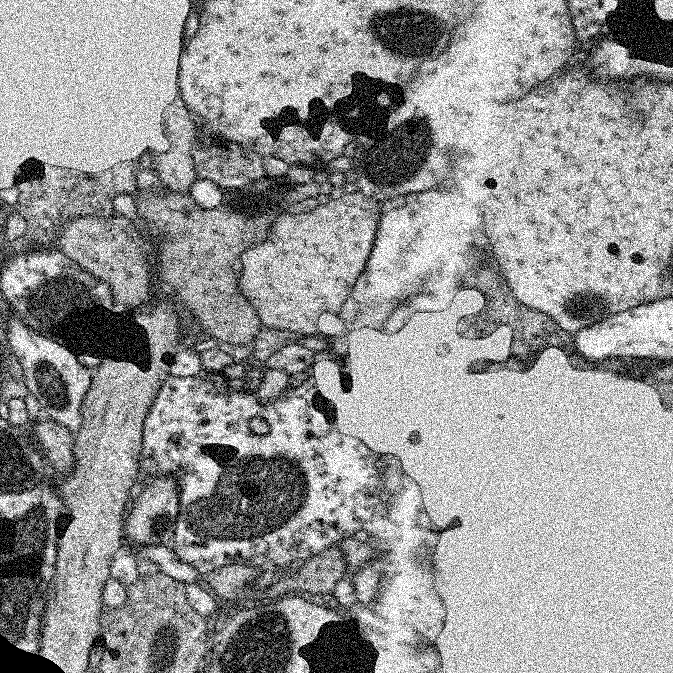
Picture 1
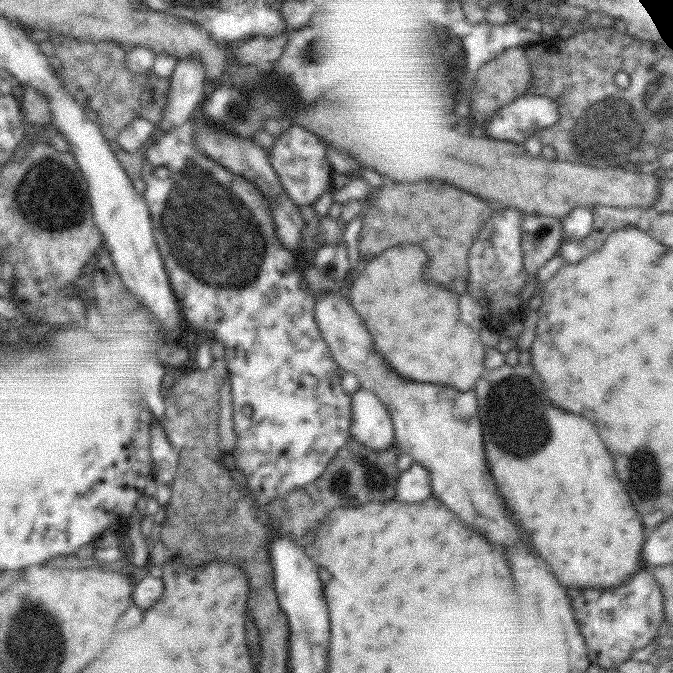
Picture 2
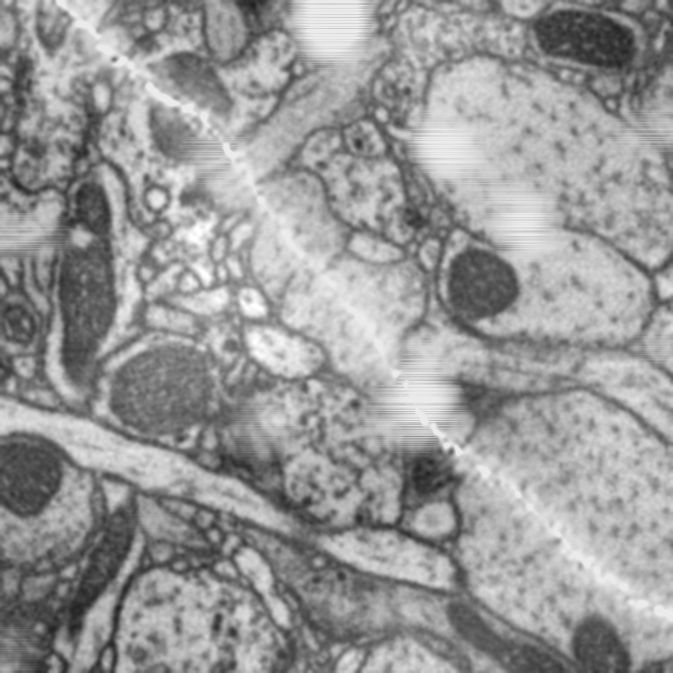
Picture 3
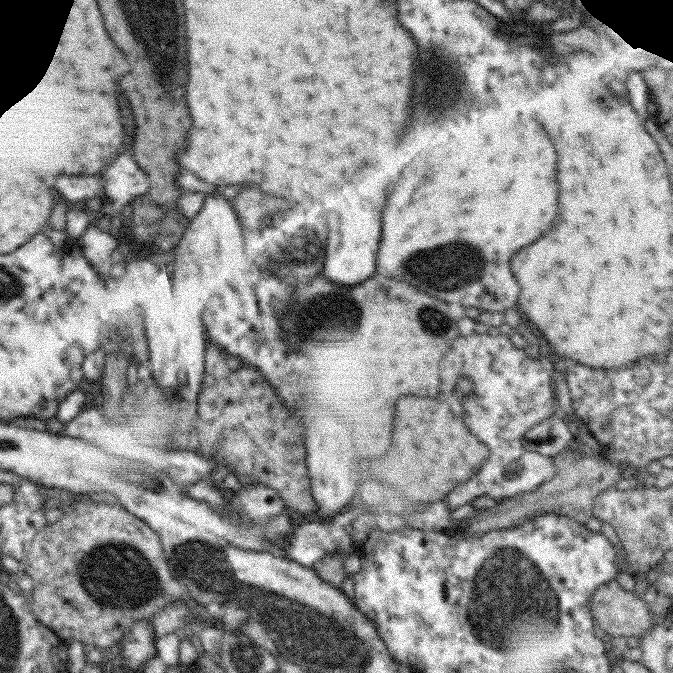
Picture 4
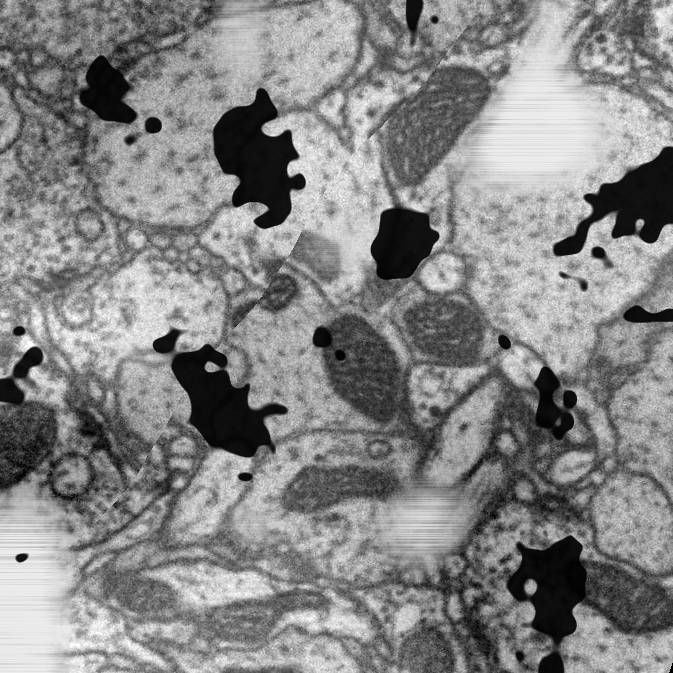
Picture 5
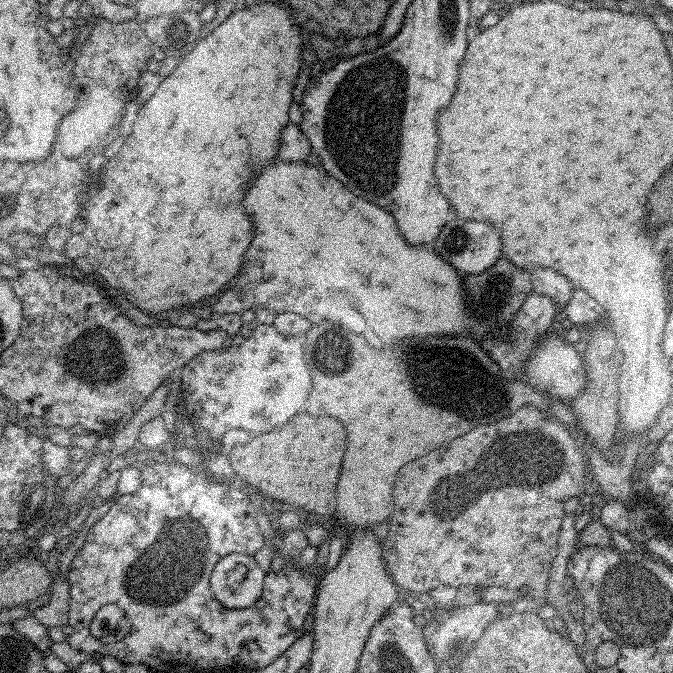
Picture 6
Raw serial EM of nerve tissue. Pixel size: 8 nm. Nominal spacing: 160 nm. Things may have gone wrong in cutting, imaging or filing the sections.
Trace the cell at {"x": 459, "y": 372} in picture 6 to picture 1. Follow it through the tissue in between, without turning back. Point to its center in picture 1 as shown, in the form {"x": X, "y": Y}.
{"x": 296, "y": 279}

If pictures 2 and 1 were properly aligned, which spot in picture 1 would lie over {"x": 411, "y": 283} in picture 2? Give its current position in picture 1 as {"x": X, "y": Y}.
{"x": 280, "y": 282}

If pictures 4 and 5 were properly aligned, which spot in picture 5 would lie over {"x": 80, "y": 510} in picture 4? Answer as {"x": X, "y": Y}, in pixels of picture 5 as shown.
{"x": 368, "y": 672}

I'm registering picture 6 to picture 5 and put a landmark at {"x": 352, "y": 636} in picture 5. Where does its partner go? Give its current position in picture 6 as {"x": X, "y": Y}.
{"x": 555, "y": 611}

